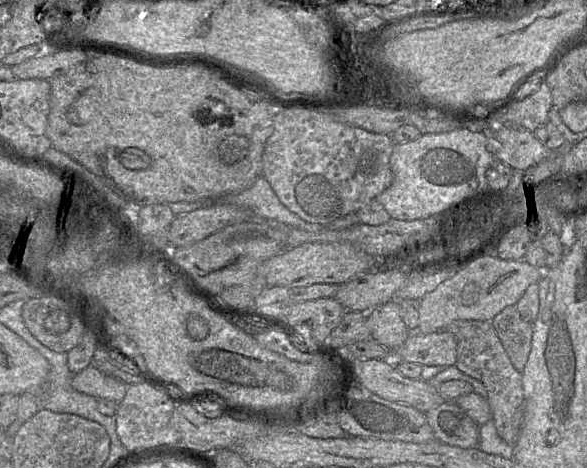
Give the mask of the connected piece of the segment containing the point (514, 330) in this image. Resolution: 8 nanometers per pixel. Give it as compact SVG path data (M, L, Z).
M510 305L492 319L492 324L512 365L522 373L531 351L533 323L521 317L516 305Z

